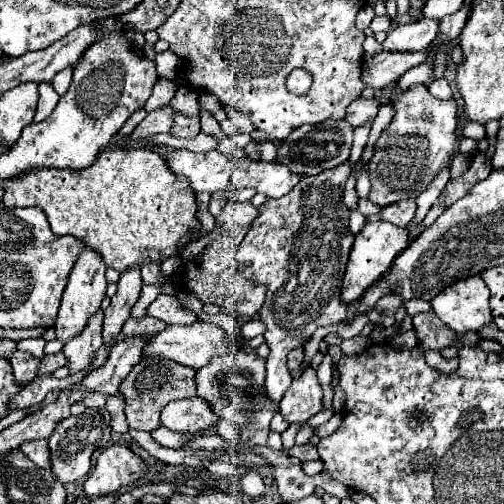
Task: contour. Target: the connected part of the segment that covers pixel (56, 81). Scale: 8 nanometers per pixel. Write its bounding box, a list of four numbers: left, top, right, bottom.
[51,69,71,95]

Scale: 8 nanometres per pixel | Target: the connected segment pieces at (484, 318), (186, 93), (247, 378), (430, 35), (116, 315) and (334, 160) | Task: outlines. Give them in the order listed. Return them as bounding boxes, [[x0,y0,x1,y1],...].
[[431,275,493,335],[171,87,199,115],[195,351,277,445],[383,19,439,51],[103,267,141,347],[277,121,353,175]]

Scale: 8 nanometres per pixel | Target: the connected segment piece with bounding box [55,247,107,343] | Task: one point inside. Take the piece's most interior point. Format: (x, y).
(86, 288)

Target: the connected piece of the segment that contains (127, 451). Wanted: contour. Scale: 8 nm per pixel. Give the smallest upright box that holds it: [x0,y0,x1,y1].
[83,445,149,497]

